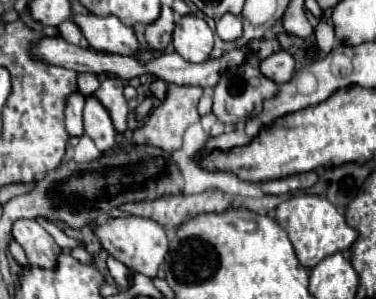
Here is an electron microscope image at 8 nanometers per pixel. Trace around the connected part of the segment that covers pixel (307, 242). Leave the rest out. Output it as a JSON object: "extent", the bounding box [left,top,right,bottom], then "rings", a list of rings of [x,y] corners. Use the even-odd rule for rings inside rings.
{"extent":[275,194,357,269],"rings":[[[294,194],[287,201],[277,205],[275,219],[289,233],[289,239],[295,247],[301,265],[309,269],[315,267],[323,257],[349,249],[357,239],[357,231],[345,223],[345,217],[339,215],[335,205],[329,203],[325,197],[317,197],[317,195]]]}

